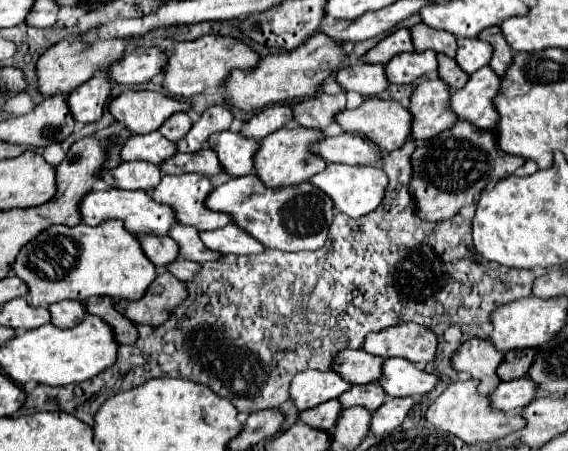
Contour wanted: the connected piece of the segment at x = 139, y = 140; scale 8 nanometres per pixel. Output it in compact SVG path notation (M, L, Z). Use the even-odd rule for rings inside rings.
M153 131L147 135L131 135L121 147L119 157L121 161L135 161L137 157L149 157L143 161L159 165L163 159L169 159L171 155L175 155L175 151L177 151L175 143L165 139L159 131ZM155 157L161 157L161 159L155 159Z

